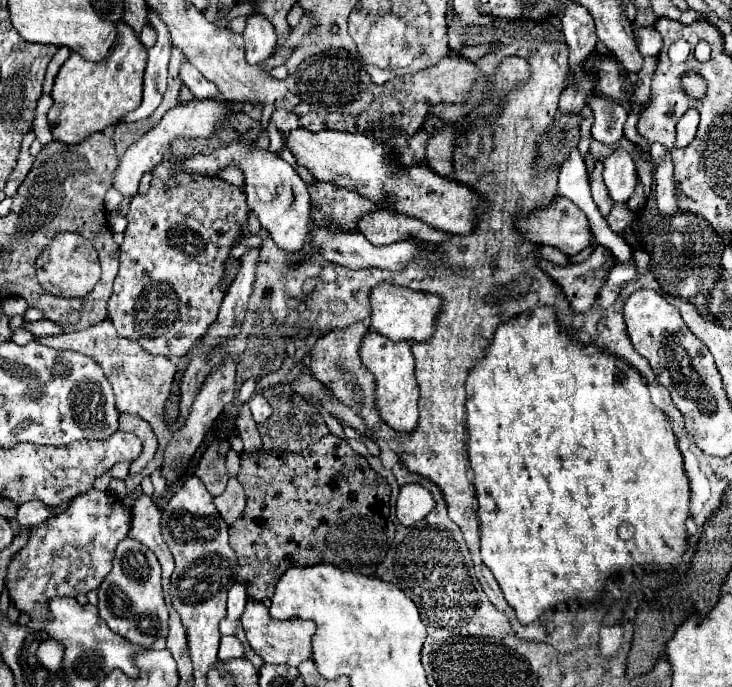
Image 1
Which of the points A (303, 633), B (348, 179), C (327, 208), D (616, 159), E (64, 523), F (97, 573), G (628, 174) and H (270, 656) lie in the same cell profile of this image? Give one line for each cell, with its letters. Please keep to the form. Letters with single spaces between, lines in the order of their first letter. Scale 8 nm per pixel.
A H
B
C
D G
E F

